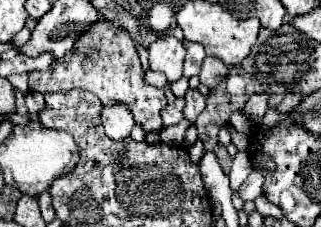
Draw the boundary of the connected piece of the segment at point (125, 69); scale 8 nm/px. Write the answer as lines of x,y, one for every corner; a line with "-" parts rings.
100,22
98,26
92,26
92,30
86,30
82,38
78,38
78,46
74,48
74,54
66,54
66,58
56,60
54,66
46,72
30,72
30,92
70,92
74,88
94,92
104,106
110,104
124,104
132,112
134,120
146,130
156,132
162,128
160,110
166,106
166,96
160,88
148,86
144,82
144,70
138,60
136,46
128,32
120,26
114,26
112,22

